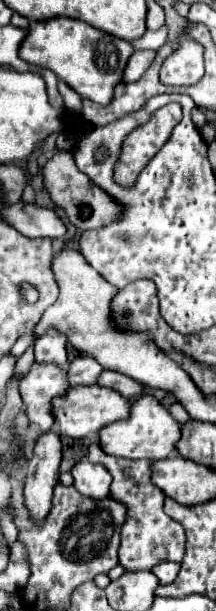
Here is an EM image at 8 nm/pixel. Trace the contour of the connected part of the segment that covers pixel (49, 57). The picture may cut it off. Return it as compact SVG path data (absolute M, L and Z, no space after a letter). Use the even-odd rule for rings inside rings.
M58 16L50 20L36 20L28 26L26 38L18 50L18 56L28 64L52 70L62 82L76 90L82 98L98 104L108 104L114 86L122 80L124 66L132 54L132 46L112 34L106 34L90 24L74 18Z

